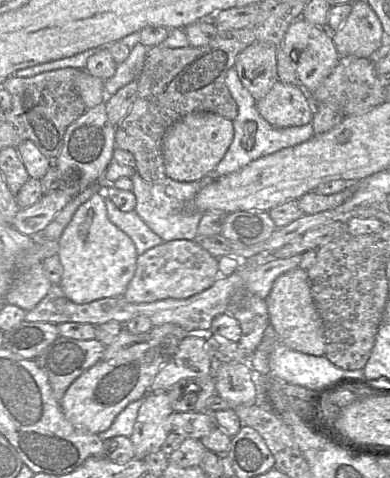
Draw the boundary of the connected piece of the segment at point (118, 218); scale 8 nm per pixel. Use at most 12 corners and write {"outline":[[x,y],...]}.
{"outline":[[107,196],[108,219],[132,240],[137,255],[163,240],[134,210],[121,211]]}

